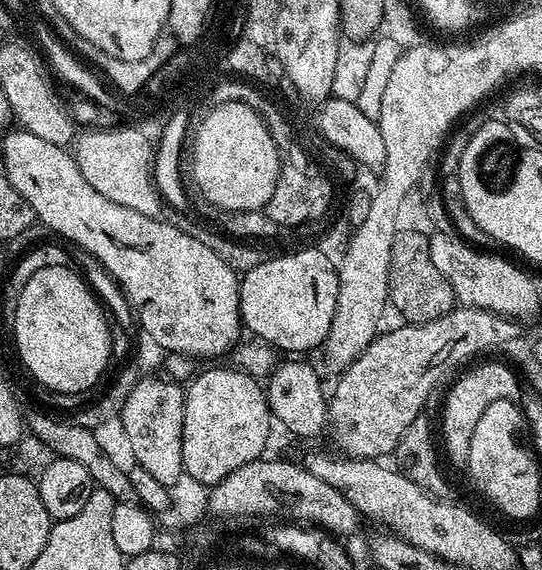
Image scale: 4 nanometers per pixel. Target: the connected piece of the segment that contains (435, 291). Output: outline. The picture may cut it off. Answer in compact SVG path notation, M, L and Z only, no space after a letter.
M399 228L392 241L389 257L389 302L410 325L431 323L447 315L456 305L457 299L451 282L432 262L430 238L427 232Z

